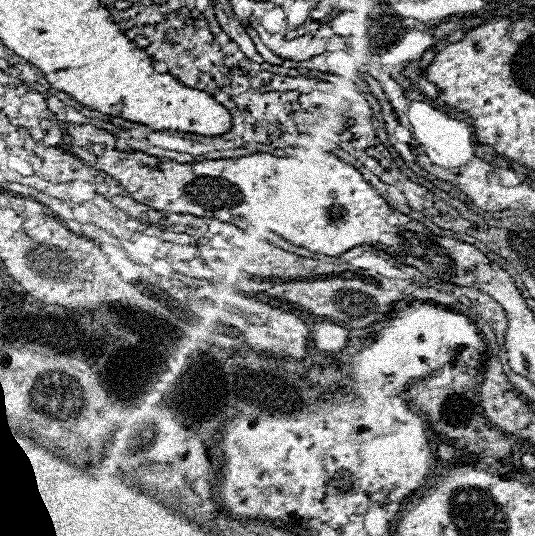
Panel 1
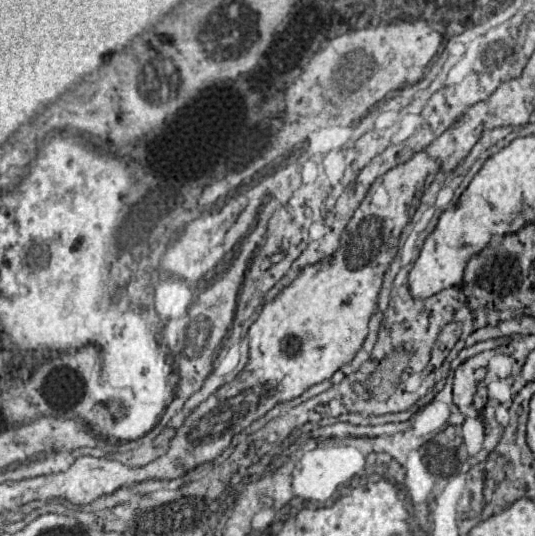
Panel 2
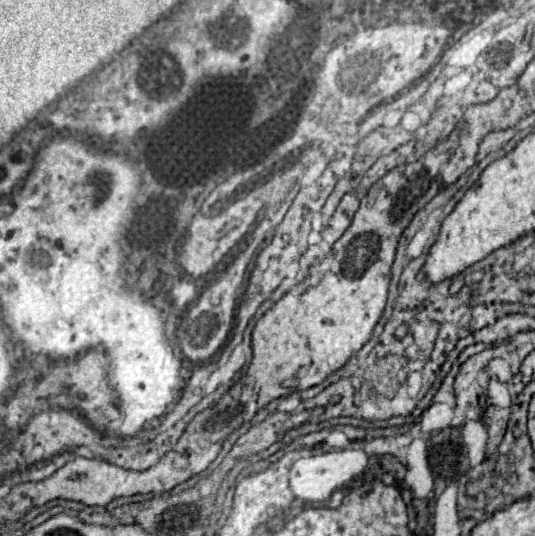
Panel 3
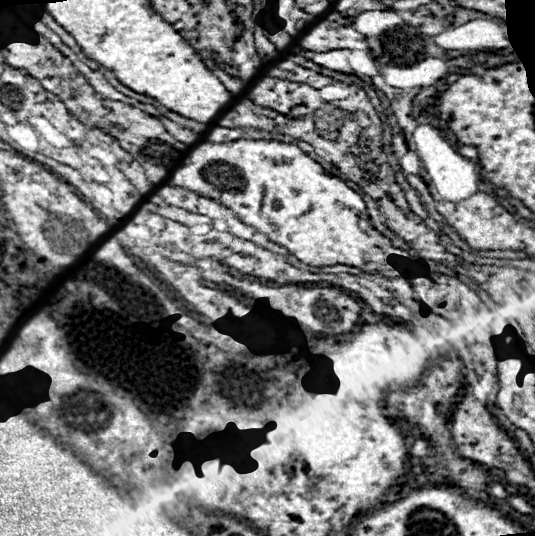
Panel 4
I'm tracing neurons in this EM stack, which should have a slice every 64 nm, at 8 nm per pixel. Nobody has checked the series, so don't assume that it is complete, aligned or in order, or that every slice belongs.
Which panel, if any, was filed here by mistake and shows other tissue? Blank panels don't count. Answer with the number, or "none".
none

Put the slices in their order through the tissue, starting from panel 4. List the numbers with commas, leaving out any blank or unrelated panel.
4, 3, 1, 2

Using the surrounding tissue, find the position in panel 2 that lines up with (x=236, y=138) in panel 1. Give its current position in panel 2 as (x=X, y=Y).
(x=404, y=290)

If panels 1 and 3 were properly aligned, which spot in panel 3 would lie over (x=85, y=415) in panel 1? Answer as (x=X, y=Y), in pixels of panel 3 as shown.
(x=201, y=49)

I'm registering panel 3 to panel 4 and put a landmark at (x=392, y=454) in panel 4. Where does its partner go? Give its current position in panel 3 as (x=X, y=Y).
(x=52, y=345)

